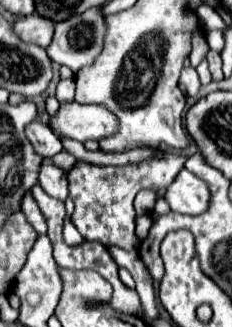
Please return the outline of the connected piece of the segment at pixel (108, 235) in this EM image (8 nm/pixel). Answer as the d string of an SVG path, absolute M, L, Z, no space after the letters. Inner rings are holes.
M157 149L159 153L153 159L147 159L139 165L125 165L125 167L105 167L105 165L93 165L93 163L85 163L79 161L71 171L69 171L69 195L75 201L75 211L71 215L73 225L77 227L77 231L83 235L85 241L99 241L103 245L115 245L127 251L137 249L137 237L135 237L135 207L133 207L133 199L141 189L157 189L157 191L165 191L167 185L177 177L177 173L183 169L185 165L185 157L183 155L173 155L173 153L163 153L161 149Z

